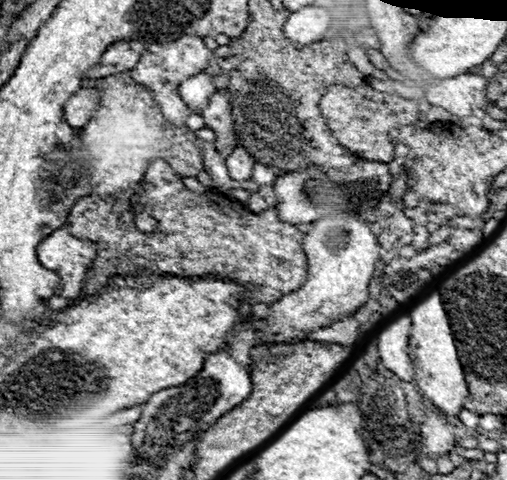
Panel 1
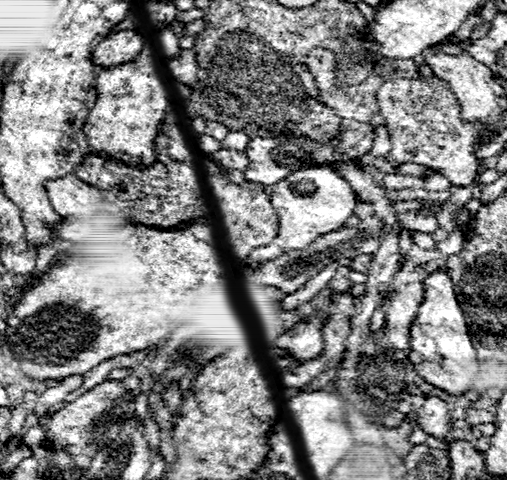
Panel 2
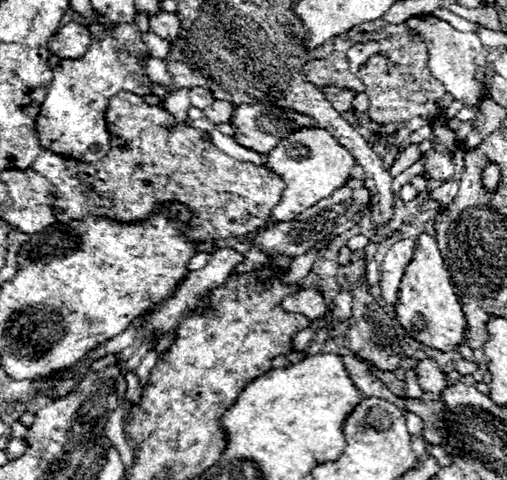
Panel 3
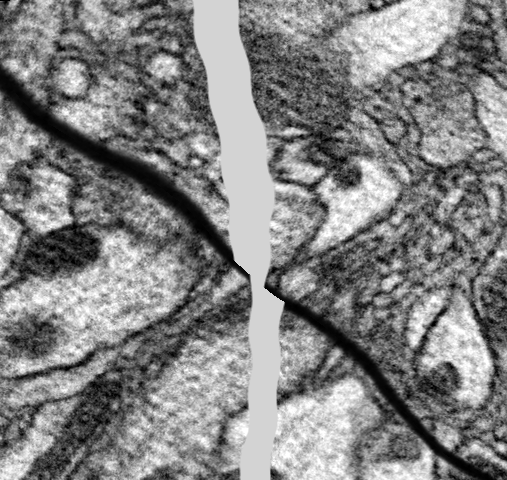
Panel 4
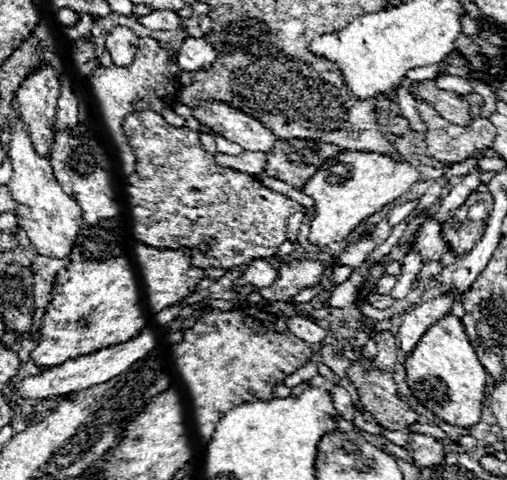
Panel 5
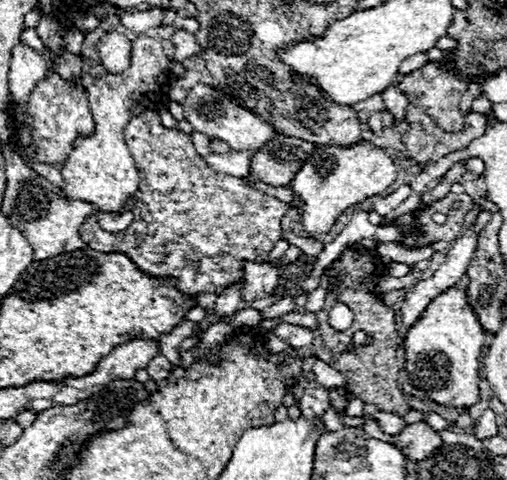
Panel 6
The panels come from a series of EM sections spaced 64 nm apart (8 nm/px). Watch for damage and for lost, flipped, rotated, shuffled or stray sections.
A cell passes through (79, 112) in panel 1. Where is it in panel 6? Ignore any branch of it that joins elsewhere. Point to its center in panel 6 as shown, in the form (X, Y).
(115, 49)

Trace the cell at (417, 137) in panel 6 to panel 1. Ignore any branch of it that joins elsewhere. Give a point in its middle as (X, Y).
(451, 163)

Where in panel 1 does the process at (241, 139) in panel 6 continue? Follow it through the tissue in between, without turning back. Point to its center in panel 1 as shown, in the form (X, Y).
(240, 164)

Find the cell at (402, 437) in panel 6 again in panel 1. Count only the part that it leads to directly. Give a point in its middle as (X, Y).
(437, 434)

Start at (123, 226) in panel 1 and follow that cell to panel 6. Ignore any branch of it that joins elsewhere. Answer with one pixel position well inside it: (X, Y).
(191, 225)

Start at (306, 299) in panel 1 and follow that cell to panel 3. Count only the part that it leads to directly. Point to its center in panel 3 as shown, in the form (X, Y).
(312, 164)

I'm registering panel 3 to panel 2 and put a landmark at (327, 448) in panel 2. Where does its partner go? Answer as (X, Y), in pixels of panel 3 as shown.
(343, 404)

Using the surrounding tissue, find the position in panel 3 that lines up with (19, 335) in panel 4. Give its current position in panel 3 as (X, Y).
(18, 334)

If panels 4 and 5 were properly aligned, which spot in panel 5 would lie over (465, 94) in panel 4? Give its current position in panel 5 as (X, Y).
(474, 96)

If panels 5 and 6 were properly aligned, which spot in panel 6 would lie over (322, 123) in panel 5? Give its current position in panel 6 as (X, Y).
(306, 123)

